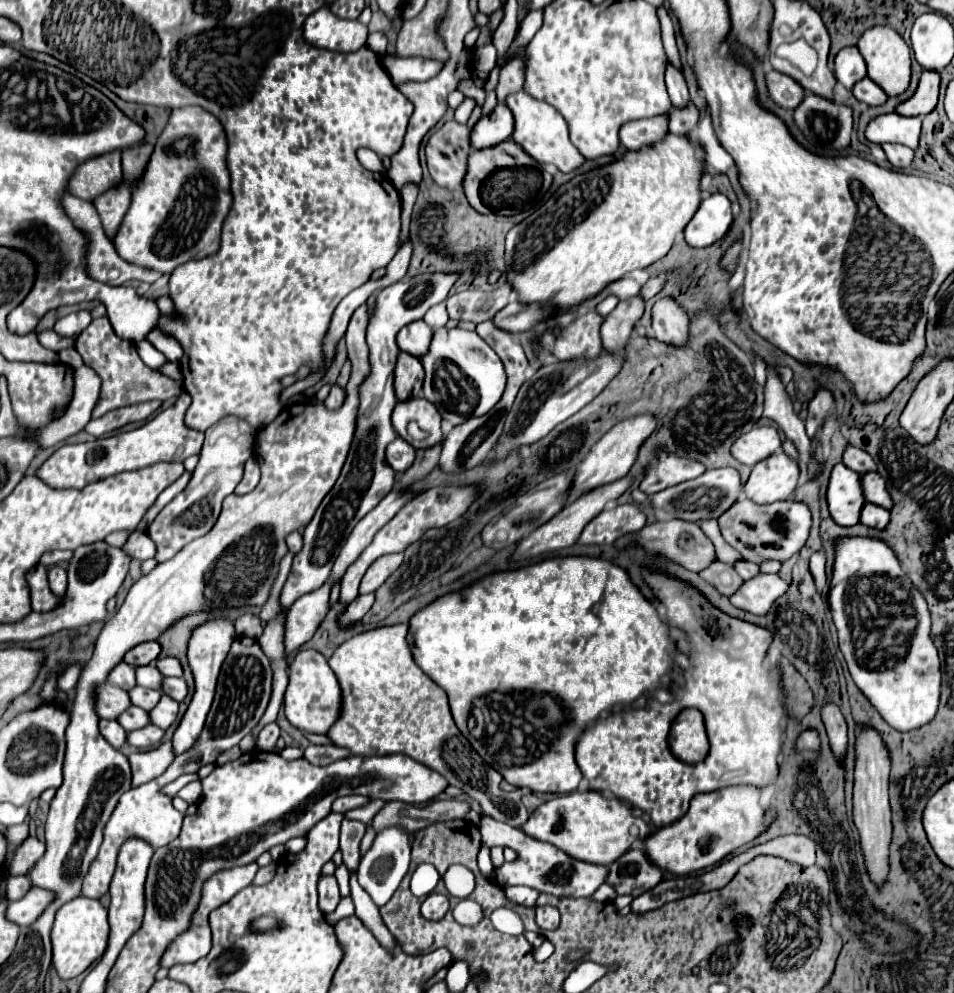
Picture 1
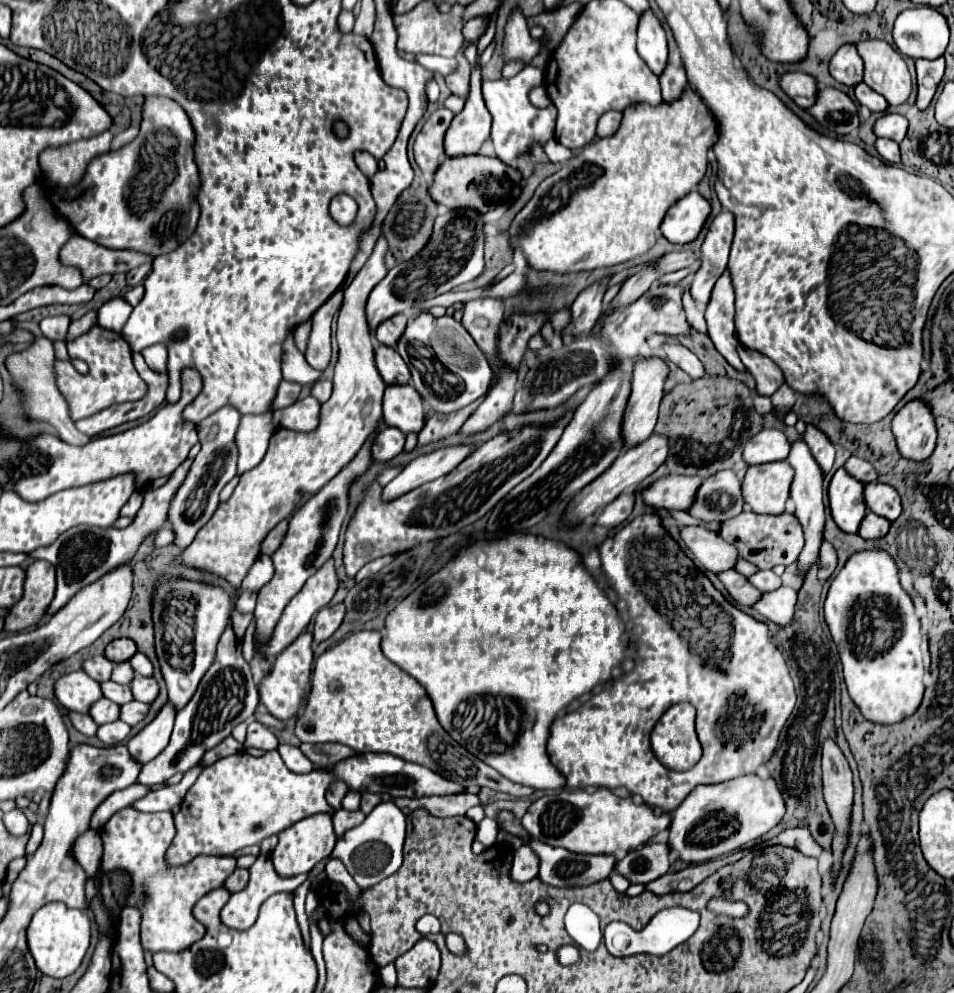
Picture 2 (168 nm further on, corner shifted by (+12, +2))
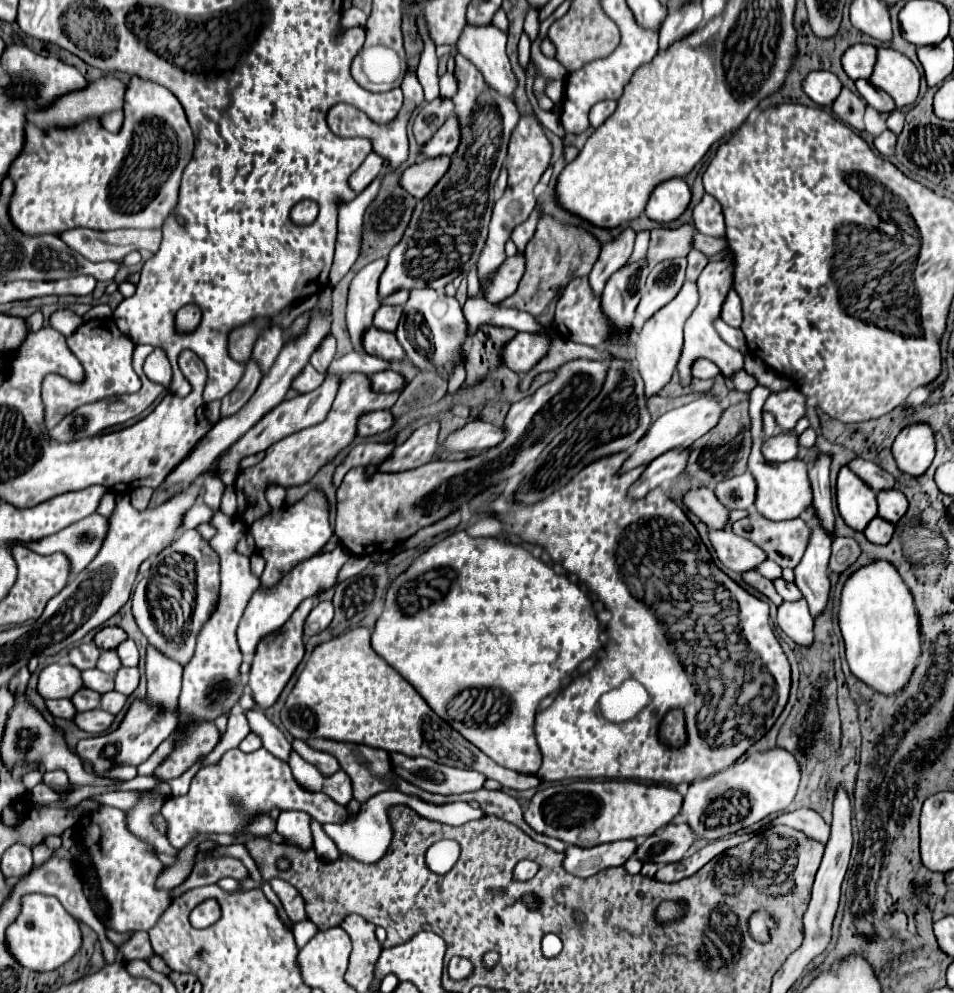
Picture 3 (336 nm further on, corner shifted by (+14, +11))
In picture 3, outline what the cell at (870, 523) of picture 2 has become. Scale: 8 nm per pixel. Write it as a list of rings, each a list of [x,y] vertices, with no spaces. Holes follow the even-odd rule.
[[[876,517],[870,521],[870,525],[866,527],[864,535],[870,543],[876,543],[876,545],[886,545],[890,543],[892,539],[892,533],[894,533],[894,525],[892,523],[886,523],[884,519]]]

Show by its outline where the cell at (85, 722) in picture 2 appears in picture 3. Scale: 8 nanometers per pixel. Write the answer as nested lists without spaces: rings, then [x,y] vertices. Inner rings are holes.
[[[54,699],[54,701],[46,701],[46,707],[48,711],[54,715],[54,717],[60,717],[60,719],[72,719],[76,715],[76,709],[72,705],[70,699]]]

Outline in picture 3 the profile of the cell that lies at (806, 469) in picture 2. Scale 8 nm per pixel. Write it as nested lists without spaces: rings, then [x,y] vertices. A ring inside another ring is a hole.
[[[814,507],[808,509],[806,523],[812,529],[810,545],[802,557],[802,563],[794,569],[796,573],[796,585],[802,591],[812,617],[820,617],[826,611],[828,599],[830,599],[830,571],[828,571],[828,559],[830,559],[830,537],[822,531]]]

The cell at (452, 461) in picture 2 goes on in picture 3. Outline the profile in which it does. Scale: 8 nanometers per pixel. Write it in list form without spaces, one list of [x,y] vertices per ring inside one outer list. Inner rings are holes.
[[[472,419],[462,429],[448,435],[448,439],[442,445],[450,451],[474,451],[474,449],[494,447],[500,441],[502,441],[502,427]]]

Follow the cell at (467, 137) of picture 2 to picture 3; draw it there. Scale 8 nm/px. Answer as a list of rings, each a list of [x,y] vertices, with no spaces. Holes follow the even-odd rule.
[[[450,117],[430,139],[430,143],[424,143],[420,147],[420,153],[426,157],[440,157],[440,155],[454,155],[458,147],[458,121]]]

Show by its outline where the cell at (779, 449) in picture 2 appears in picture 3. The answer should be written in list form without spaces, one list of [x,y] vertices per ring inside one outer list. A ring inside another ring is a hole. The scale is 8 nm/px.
[[[780,433],[776,437],[770,437],[762,445],[762,455],[770,463],[784,463],[798,457],[798,435],[794,433]]]

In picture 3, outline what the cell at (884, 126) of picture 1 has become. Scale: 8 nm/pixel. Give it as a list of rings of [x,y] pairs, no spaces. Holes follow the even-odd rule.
[[[898,109],[892,111],[890,117],[888,117],[888,121],[886,121],[886,125],[888,125],[888,129],[890,129],[892,133],[900,135],[900,133],[902,133],[902,125],[904,125],[904,113],[898,111]]]

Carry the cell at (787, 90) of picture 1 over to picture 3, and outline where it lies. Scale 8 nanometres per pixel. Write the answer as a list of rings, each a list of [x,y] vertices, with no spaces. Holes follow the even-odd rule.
[[[818,71],[818,73],[810,73],[804,81],[804,91],[806,95],[822,105],[822,107],[830,107],[834,103],[834,97],[838,95],[838,91],[842,89],[842,83],[838,81],[838,77],[834,77],[828,71]]]

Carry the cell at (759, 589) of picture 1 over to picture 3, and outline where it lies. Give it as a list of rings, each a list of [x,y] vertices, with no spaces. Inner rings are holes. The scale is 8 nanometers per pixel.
[[[804,599],[798,603],[782,603],[778,607],[780,629],[800,647],[812,647],[814,643],[814,619]]]

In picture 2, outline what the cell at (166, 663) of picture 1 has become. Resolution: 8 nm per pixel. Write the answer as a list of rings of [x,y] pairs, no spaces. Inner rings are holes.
[[[136,652],[132,658],[130,658],[130,664],[134,668],[134,672],[142,674],[142,676],[152,676],[154,674],[154,666],[150,662],[148,656],[144,656],[142,652]]]

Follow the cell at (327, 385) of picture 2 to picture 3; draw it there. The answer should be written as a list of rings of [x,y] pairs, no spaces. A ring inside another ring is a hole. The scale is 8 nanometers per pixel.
[[[306,365],[302,373],[296,377],[296,381],[292,383],[292,389],[296,389],[298,393],[308,393],[308,391],[314,391],[314,387],[320,387],[322,381],[324,381],[324,375],[320,375],[312,365]]]

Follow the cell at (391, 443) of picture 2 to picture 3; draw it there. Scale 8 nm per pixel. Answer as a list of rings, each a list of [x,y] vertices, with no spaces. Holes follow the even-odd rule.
[[[370,411],[366,415],[360,415],[360,419],[358,419],[358,435],[368,437],[368,435],[382,433],[382,431],[392,427],[392,421],[394,421],[394,417],[392,417],[390,411]]]

